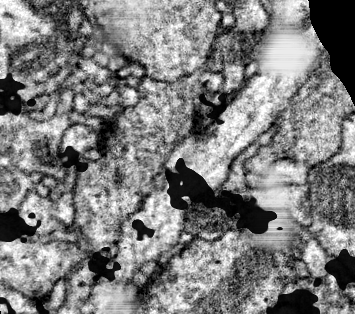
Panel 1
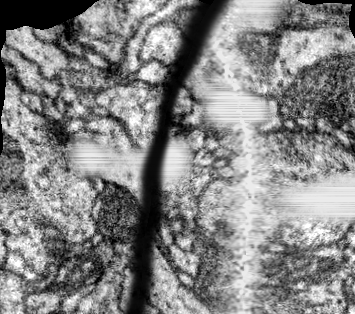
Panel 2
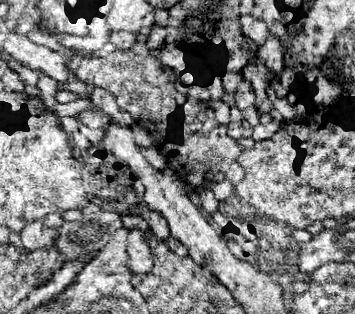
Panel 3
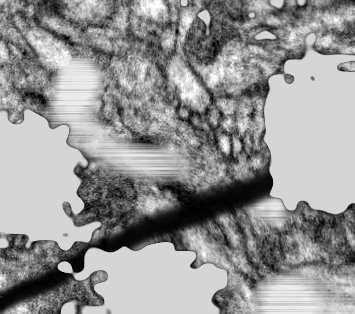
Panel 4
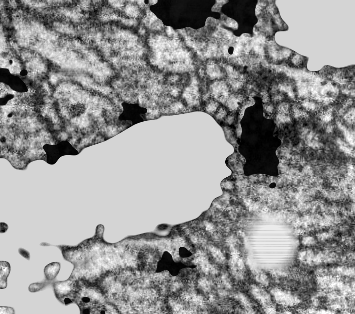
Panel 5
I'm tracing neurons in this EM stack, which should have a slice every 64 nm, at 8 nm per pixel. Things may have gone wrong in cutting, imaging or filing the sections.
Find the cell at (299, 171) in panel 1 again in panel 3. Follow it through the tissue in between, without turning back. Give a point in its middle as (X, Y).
(141, 258)

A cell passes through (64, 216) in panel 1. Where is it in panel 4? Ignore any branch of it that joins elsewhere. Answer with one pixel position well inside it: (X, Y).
(139, 29)

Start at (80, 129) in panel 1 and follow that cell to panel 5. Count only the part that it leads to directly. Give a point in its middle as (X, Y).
(167, 53)

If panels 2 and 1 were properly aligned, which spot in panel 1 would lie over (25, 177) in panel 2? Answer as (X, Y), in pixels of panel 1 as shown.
(197, 312)

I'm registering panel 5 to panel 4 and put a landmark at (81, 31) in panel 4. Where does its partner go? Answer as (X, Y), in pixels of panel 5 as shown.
(62, 15)

